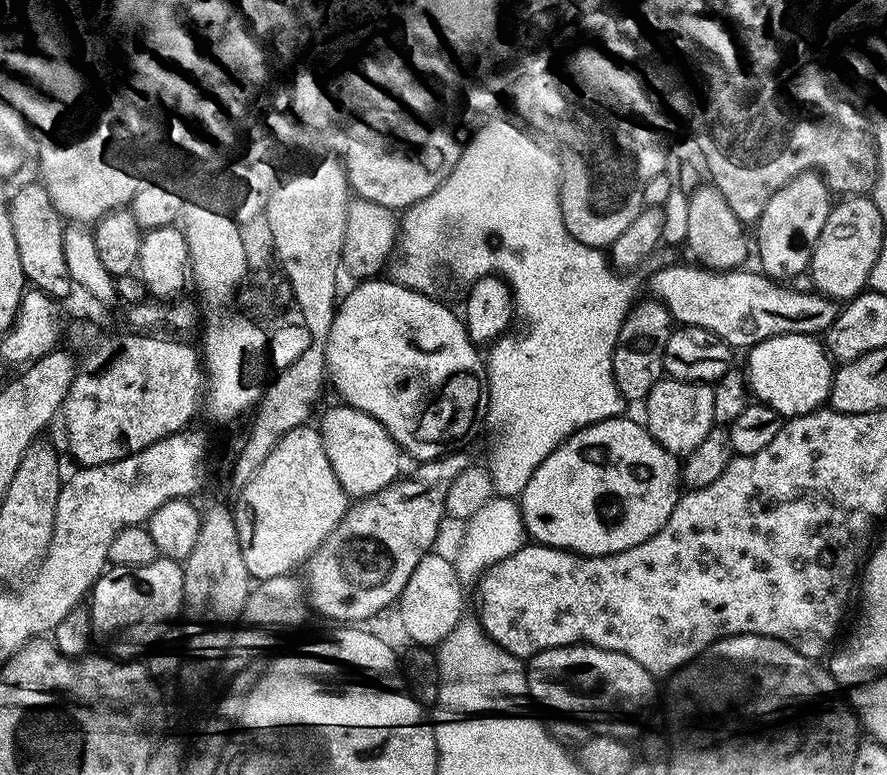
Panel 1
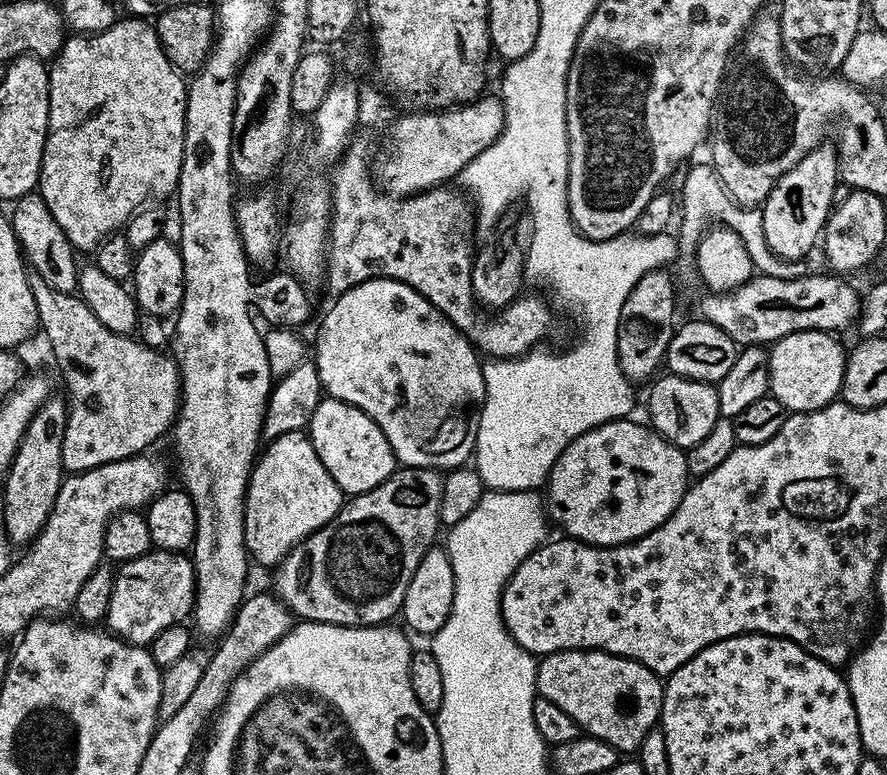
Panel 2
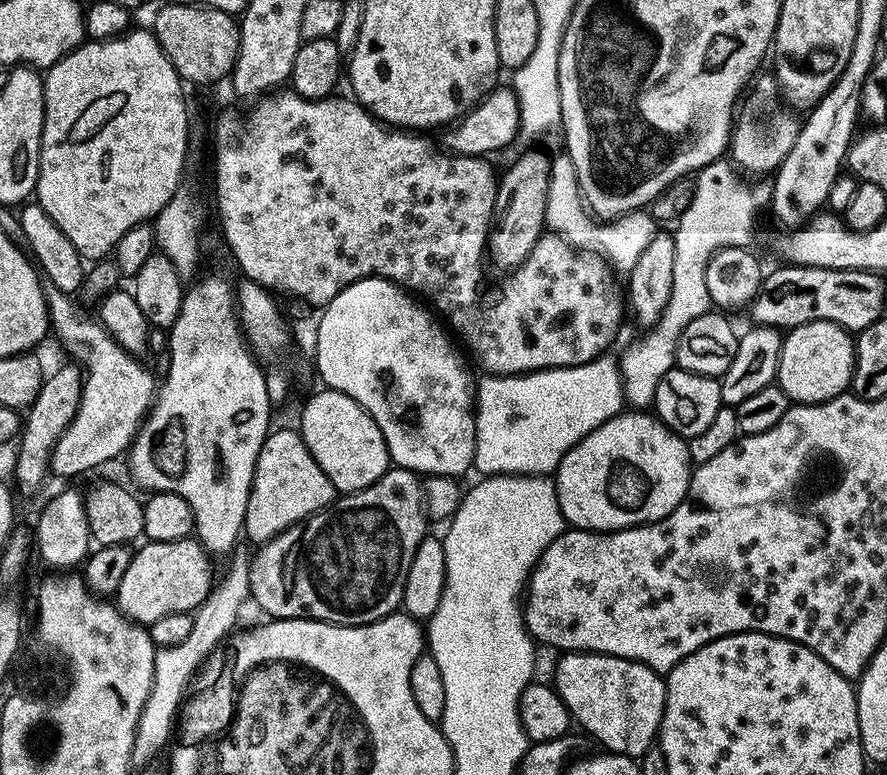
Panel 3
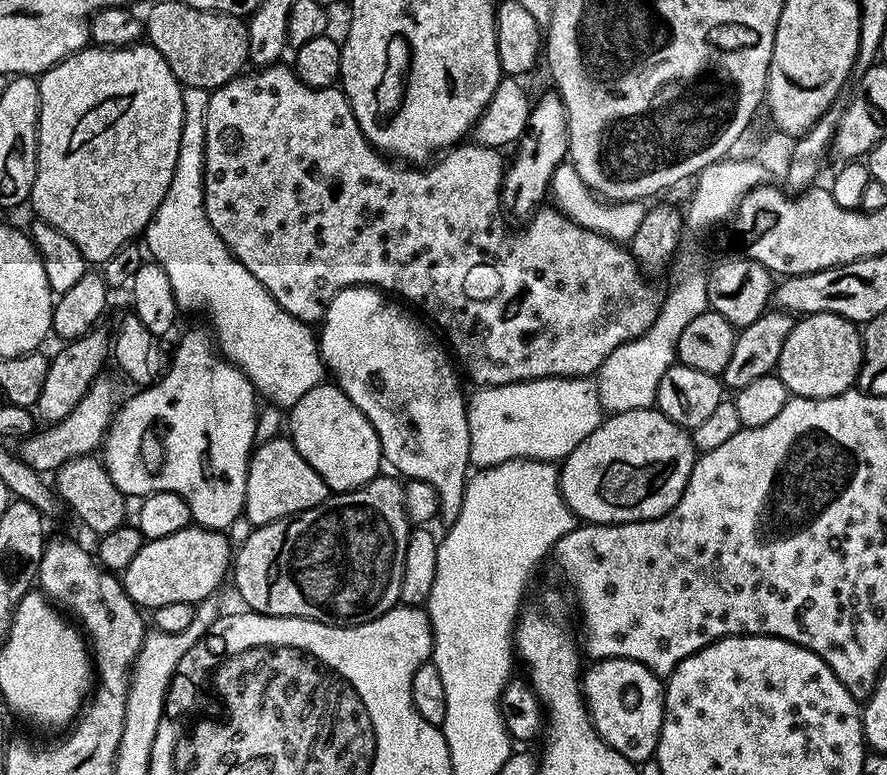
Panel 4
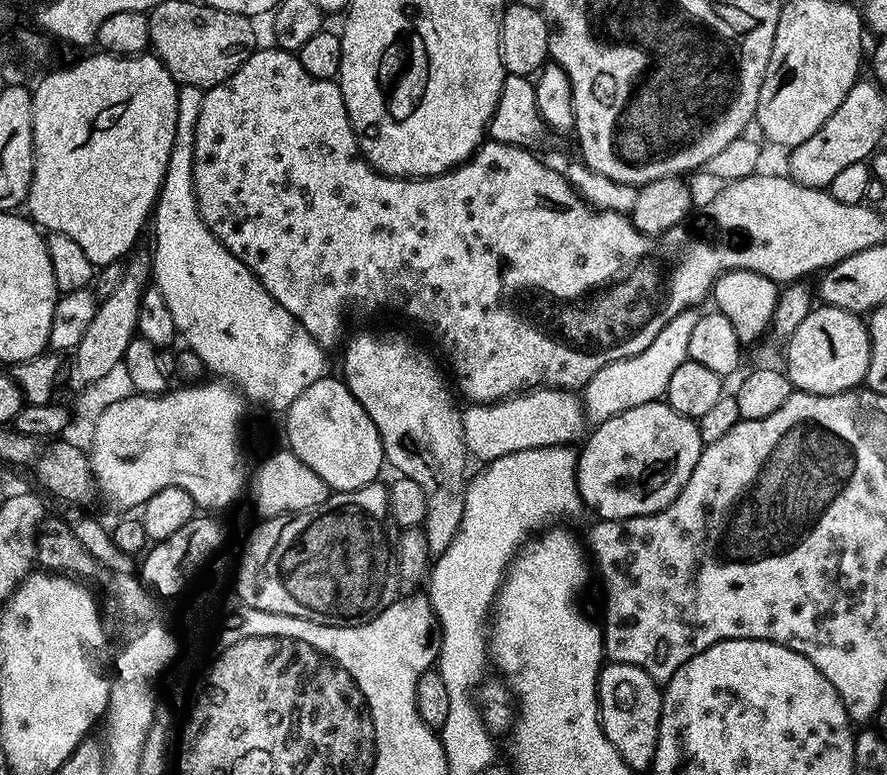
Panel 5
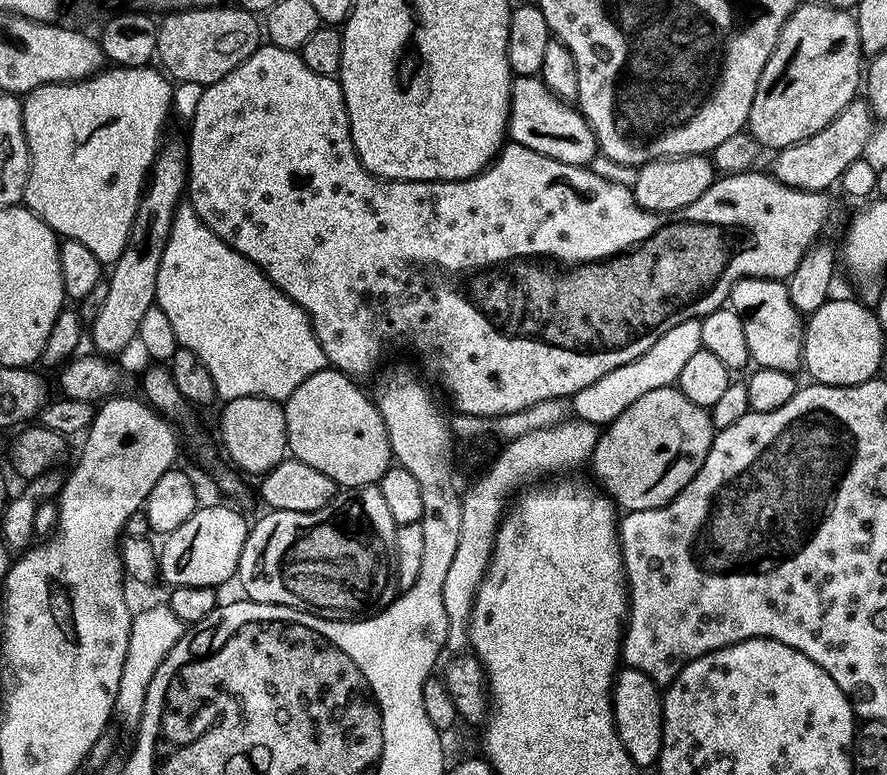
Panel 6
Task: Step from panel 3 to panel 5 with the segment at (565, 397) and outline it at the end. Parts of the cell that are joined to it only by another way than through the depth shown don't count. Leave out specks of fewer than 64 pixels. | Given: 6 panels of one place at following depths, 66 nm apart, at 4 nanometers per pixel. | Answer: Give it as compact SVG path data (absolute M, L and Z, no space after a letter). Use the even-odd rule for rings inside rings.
M544 390L541 396L523 404L520 398L508 398L495 406L468 406L463 409L464 446L477 456L480 462L495 460L507 452L517 452L523 448L543 448L545 446L564 446L568 440L579 441L586 432L583 415L556 416L556 411L564 404L565 393L560 390Z

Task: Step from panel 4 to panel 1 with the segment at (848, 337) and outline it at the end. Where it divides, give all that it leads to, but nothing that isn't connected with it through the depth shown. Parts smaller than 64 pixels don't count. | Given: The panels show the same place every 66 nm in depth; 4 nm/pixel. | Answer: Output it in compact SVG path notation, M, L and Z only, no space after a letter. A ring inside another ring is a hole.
M786 333L781 336L766 338L761 344L747 349L748 368L746 367L746 383L751 395L757 401L774 410L785 418L805 416L808 412L823 409L829 403L832 395L832 377L834 375L834 361L828 355L827 348L815 335L806 333Z

